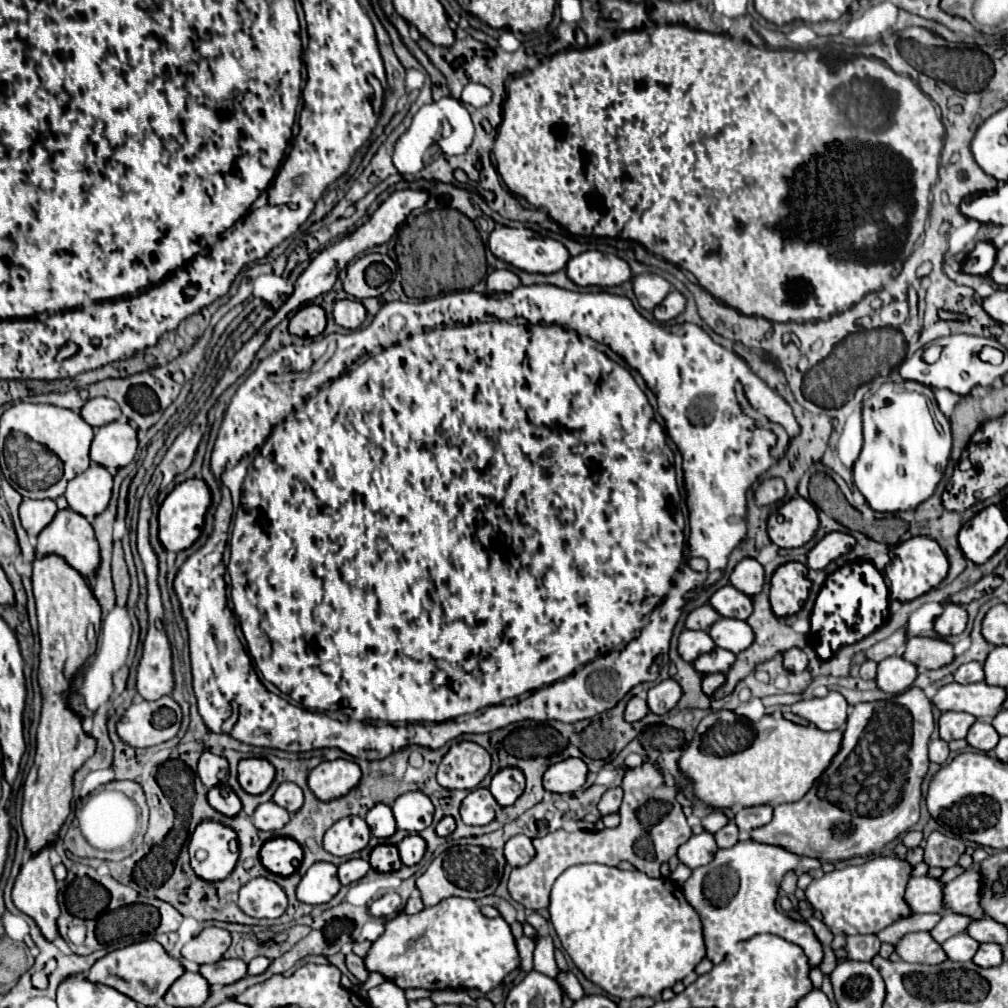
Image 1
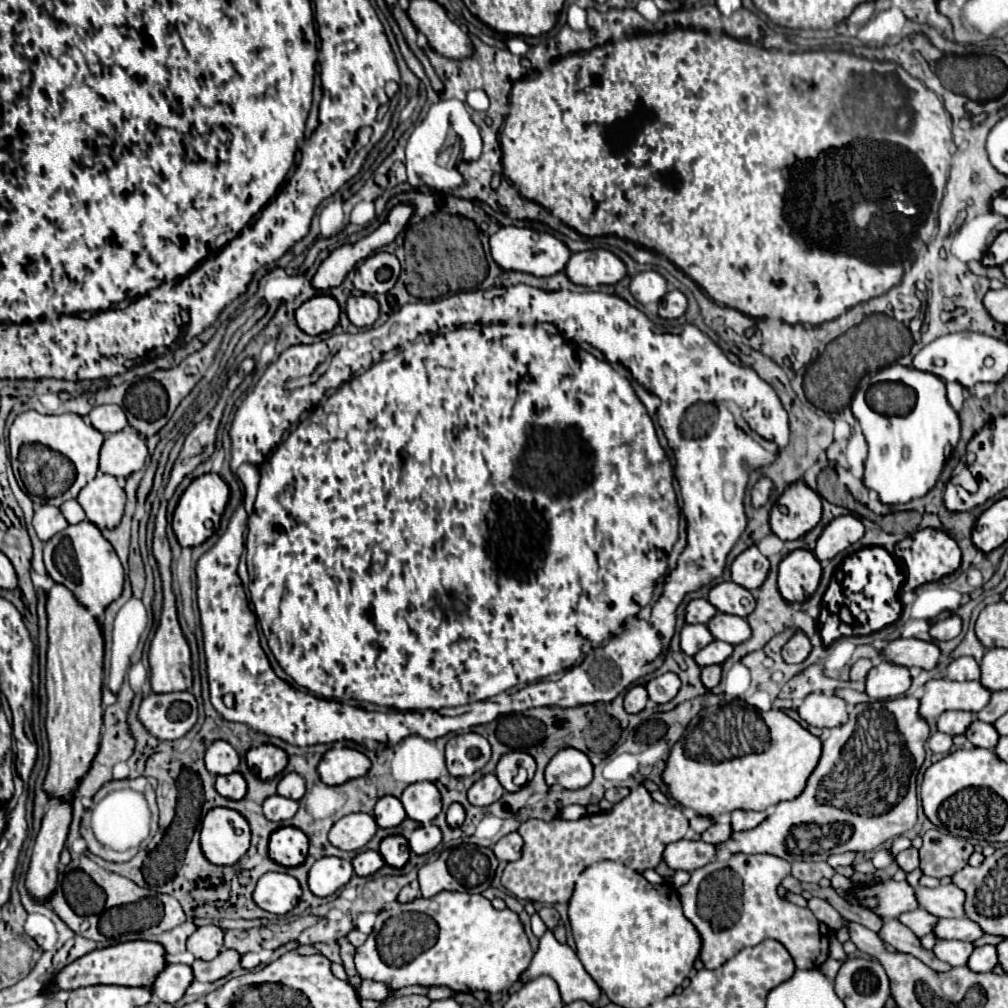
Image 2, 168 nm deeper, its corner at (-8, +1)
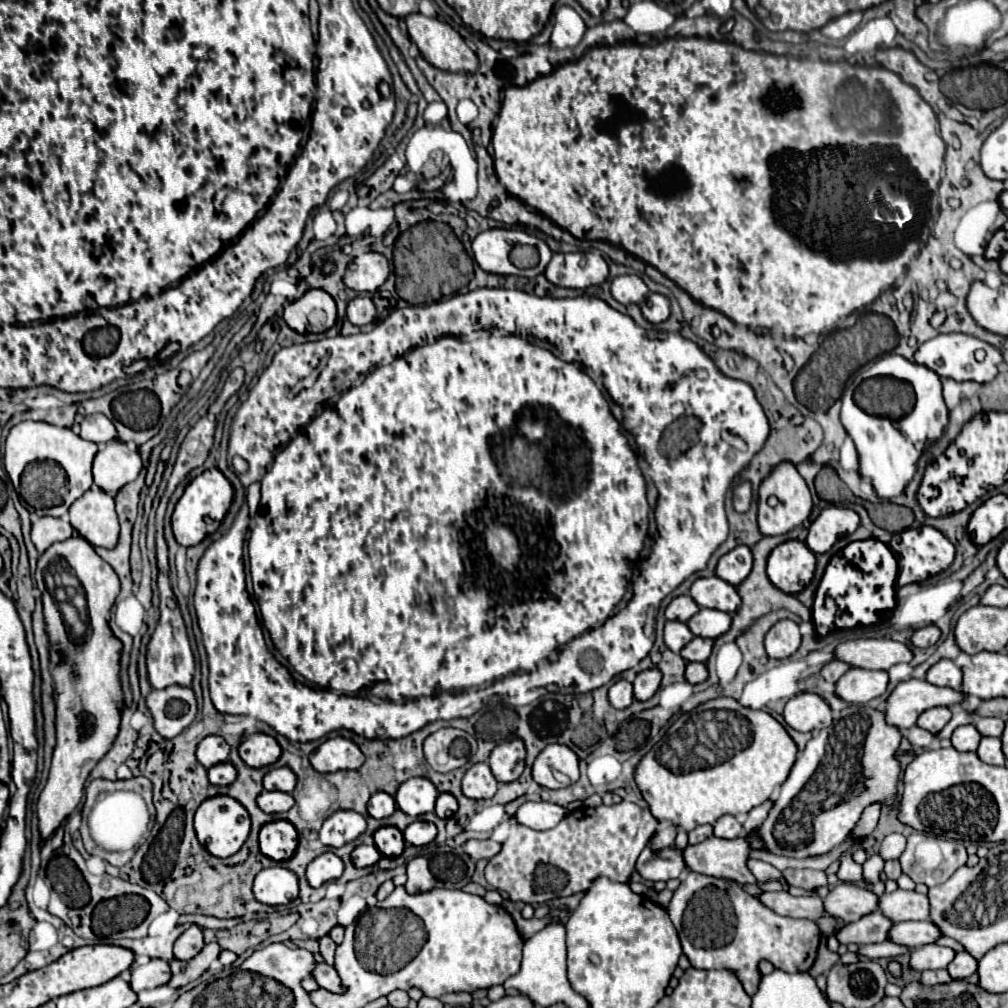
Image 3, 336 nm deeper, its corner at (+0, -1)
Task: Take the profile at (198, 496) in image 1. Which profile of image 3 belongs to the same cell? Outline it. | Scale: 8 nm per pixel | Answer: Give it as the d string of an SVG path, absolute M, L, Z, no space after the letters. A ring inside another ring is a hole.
M208 469L200 473L184 489L184 495L178 499L176 509L172 513L172 531L176 541L184 547L192 547L192 545L198 545L208 533L214 533L232 503L232 495L234 495L234 489L230 481L218 469Z

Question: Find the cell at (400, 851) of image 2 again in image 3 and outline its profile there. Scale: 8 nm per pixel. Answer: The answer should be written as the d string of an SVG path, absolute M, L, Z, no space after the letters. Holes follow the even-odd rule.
M380 827L374 833L374 843L384 857L400 857L404 851L402 833L396 827Z

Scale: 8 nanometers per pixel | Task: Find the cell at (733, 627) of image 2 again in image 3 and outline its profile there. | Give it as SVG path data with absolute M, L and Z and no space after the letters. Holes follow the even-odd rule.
M700 609L690 621L688 627L696 637L710 637L718 639L722 637L732 625L732 617L718 609Z

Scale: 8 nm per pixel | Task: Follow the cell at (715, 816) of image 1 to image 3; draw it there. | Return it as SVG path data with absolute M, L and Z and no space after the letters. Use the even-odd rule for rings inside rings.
M662 821L658 825L658 837L654 837L652 841L652 849L662 849L666 845L672 845L676 839L676 833L678 833L678 827L672 821Z

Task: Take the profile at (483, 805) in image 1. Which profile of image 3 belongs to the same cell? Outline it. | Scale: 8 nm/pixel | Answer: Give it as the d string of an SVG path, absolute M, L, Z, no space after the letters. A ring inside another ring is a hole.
M488 763L472 765L462 779L462 793L470 799L490 799L498 789L498 781L494 779Z

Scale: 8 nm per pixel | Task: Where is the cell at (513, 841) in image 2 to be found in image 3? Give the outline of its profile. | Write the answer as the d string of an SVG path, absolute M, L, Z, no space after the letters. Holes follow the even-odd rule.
M486 839L486 841L468 841L464 849L474 861L480 861L480 859L492 859L494 855L498 855L502 845L492 839Z

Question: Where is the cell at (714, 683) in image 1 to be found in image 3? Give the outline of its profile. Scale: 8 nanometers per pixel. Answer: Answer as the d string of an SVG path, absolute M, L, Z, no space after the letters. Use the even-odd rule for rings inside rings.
M688 663L686 665L686 681L696 685L696 683L704 683L708 679L708 669L704 663Z

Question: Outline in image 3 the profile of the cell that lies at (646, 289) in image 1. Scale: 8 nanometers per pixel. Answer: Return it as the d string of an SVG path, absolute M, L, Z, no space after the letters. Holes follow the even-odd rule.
M620 275L612 281L612 295L622 305L642 303L648 293L646 283L638 275Z

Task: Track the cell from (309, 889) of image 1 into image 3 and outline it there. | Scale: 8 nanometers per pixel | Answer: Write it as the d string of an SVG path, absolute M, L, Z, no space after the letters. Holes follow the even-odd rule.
M322 853L320 857L316 857L308 869L306 869L306 879L310 883L310 887L320 887L328 881L340 879L344 871L344 865L340 861L340 857L336 857L334 853Z

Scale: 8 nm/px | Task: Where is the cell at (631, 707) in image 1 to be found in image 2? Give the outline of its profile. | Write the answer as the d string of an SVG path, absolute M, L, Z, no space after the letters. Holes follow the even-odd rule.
M634 685L628 689L628 693L624 695L624 709L628 713L640 713L648 703L648 693L642 685Z

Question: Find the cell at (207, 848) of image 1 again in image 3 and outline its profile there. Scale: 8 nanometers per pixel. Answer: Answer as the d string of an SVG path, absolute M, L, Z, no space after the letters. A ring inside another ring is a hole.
M218 795L218 797L206 799L198 807L196 817L194 817L194 829L196 829L200 845L210 855L214 855L218 859L226 859L226 857L234 855L242 847L242 843L246 841L246 837L250 833L250 817L248 817L246 809L238 801L234 801L234 799L226 797L226 795Z

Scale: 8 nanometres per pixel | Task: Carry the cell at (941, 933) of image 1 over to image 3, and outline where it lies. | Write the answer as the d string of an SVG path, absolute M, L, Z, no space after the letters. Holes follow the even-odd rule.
M884 941L884 943L874 943L874 945L864 945L858 951L860 955L866 955L870 959L878 959L878 957L898 957L898 955L910 955L912 949L894 941Z

